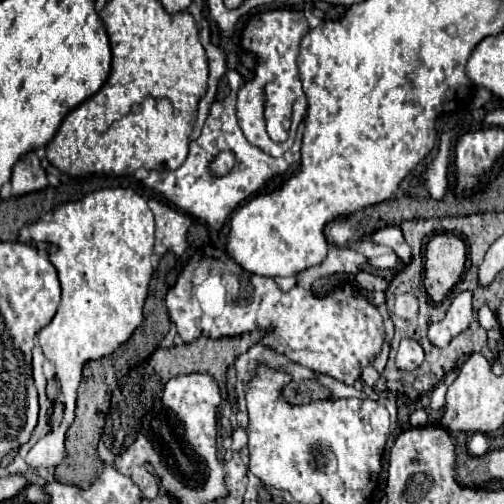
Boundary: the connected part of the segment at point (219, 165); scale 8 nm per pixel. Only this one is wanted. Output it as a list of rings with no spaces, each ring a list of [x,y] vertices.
[[[220,151],[212,163],[210,163],[210,173],[212,175],[226,175],[234,167],[234,153],[232,151]]]

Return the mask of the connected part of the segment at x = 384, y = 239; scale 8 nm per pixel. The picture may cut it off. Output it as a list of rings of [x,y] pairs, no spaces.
[[[398,225],[382,227],[382,229],[374,231],[368,239],[370,239],[372,243],[376,243],[376,245],[388,245],[388,247],[392,247],[392,249],[394,249],[394,253],[396,253],[398,257],[402,257],[402,259],[404,259],[404,263],[410,263],[412,253],[410,253],[410,247],[408,247],[408,243],[404,241],[402,229],[400,229]]]

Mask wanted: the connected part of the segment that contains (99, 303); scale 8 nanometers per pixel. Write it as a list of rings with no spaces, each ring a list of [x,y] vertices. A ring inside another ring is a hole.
[[[106,187],[92,191],[90,195],[82,197],[82,201],[66,202],[52,213],[50,221],[38,221],[30,225],[30,237],[32,241],[52,243],[58,247],[56,253],[50,255],[52,265],[58,271],[58,279],[62,283],[62,301],[54,315],[54,319],[38,334],[39,345],[45,356],[43,372],[46,377],[47,397],[55,402],[60,391],[64,395],[64,419],[60,427],[52,433],[48,433],[44,439],[40,439],[26,455],[26,463],[32,469],[38,467],[56,467],[65,457],[66,429],[74,421],[74,409],[76,409],[76,389],[82,379],[82,367],[88,361],[100,359],[110,355],[114,349],[118,349],[142,323],[142,305],[148,295],[148,283],[152,277],[152,247],[154,247],[154,215],[148,209],[146,201],[134,193],[134,189],[122,189],[122,187]]]

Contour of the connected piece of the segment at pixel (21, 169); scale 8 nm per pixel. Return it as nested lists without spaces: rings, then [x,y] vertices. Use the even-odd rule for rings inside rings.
[[[26,153],[20,157],[20,161],[14,165],[10,181],[14,197],[22,197],[26,193],[42,191],[48,187],[46,173],[40,167],[40,159],[36,157],[36,153]]]

